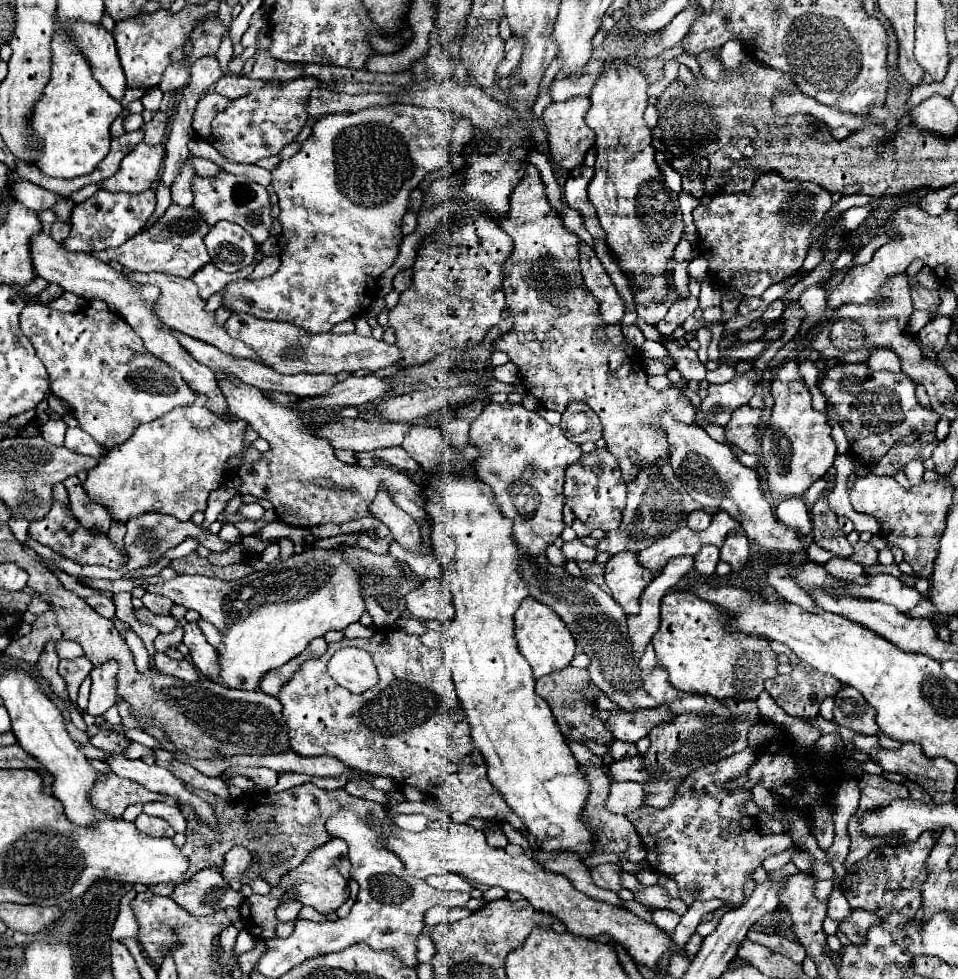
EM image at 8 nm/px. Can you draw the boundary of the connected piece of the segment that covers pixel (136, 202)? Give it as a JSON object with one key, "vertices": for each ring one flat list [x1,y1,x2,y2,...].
{"vertices":[[147,189,143,193,111,193,111,191,97,191,93,197,89,197,85,203,75,205,73,209,73,225,71,235,63,243,67,251,101,251,107,247,119,247,133,235,141,231,141,227,147,223,151,213,155,211,155,195,153,189]]}

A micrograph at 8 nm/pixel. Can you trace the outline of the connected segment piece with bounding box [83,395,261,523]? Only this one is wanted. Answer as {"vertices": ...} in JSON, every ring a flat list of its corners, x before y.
{"vertices":[[197,395,191,407,177,407,145,423,125,443,109,449,99,465,87,473,83,483,87,499,103,505,111,513,111,519,121,523,149,511,183,521,191,519,197,511,205,511,209,493,221,487,225,463,231,455,243,451,245,463,261,459,261,453,253,445,243,447,247,421,223,419,211,413,205,401,203,395]]}

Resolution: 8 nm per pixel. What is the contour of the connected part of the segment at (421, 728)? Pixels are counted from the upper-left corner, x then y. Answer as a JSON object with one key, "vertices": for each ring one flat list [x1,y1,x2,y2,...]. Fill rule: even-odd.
{"vertices":[[387,627,387,629,377,629,377,633,371,639,357,639,357,641,343,639,339,643,331,643,325,655,305,661,299,667,299,671,283,687,279,699,283,705,285,723,291,729,289,739,295,753,303,757,319,757,319,755,337,757,347,767,371,771,377,775,387,775,396,784,409,783,419,791,437,797,447,807,455,823,467,823,471,817,481,817,493,823,507,821,527,837,527,831,523,831,523,819,519,819,519,815,515,815,511,807,503,803,499,791,495,791,495,787,491,787,489,781,481,781,487,775,487,765,483,755,473,753,475,747,471,743,469,723,457,699,451,671,443,665,441,651,427,649,417,635,407,635,399,629],[357,643,361,643,361,649,365,649,369,655,377,655,379,661,379,683,373,689,359,695,349,693,341,685,337,685,327,673,327,661,331,659,331,655,343,645,357,645]]}

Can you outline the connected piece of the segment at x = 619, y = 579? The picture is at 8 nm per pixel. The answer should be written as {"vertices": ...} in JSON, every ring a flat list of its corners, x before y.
{"vertices":[[631,551,613,555,605,567,605,583,611,589,611,597,623,607,625,615,639,613,639,595,651,579,655,579,655,571,641,567,637,555]]}

